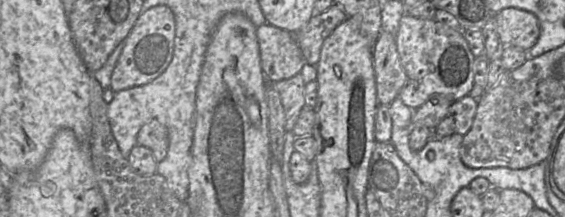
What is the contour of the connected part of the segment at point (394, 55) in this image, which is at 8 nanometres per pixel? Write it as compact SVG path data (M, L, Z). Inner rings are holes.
M380 32L372 46L372 61L378 104L389 106L407 81L394 35Z

